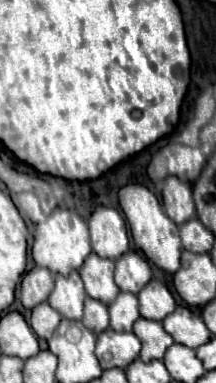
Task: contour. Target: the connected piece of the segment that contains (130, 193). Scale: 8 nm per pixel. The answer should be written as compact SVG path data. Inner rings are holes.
M127 184L127 186L119 188L119 206L129 222L133 242L137 244L137 248L143 250L147 260L169 274L177 272L179 270L179 256L181 256L179 226L165 214L157 196L143 184Z

